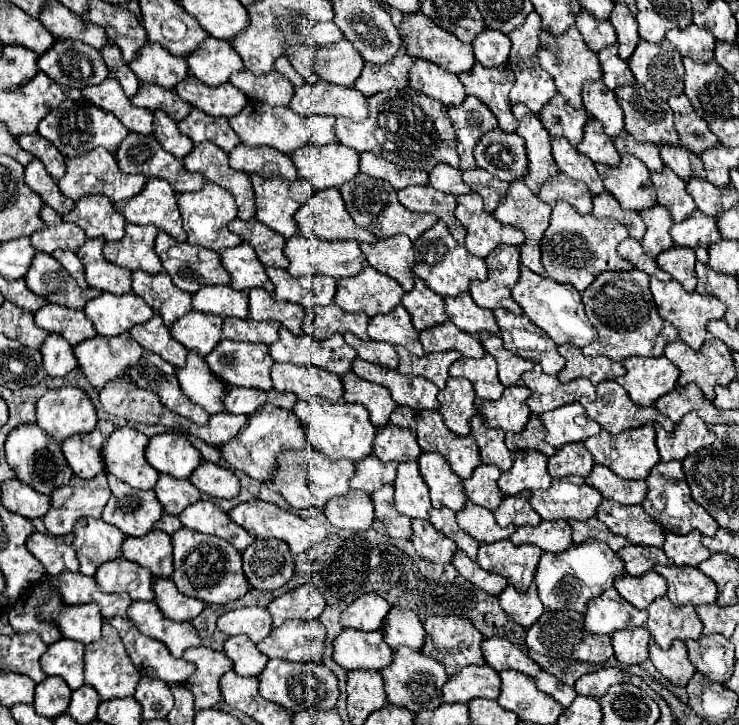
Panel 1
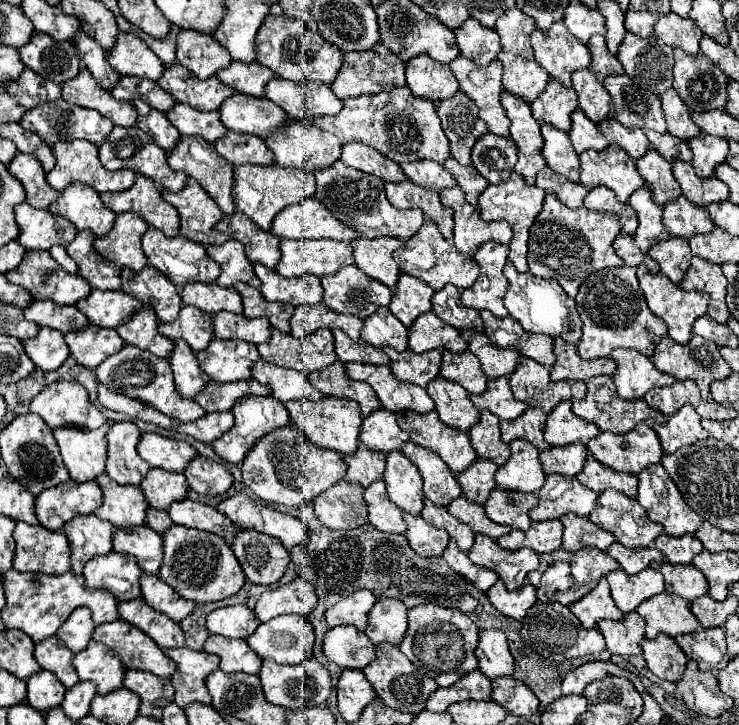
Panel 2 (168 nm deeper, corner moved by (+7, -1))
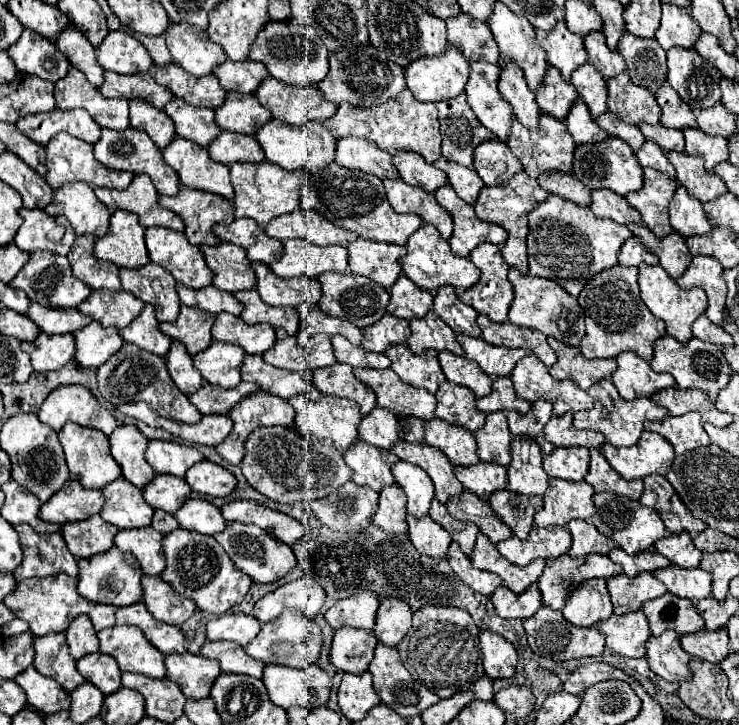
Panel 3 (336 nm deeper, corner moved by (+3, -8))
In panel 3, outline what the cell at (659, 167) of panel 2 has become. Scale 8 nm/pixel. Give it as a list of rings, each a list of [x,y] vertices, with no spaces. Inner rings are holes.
[[[646,141],[644,147],[642,147],[642,151],[636,153],[636,157],[638,157],[638,161],[640,161],[642,167],[654,167],[656,171],[662,171],[662,173],[666,173],[666,175],[676,177],[676,171],[674,171],[674,167],[672,167],[672,163],[668,161],[666,153],[664,153],[656,143]]]

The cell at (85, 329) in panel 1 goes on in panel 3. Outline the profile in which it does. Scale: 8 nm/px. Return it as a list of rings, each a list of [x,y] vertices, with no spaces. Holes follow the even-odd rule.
[[[32,303],[26,315],[40,327],[40,331],[48,335],[74,333],[92,321],[90,317],[82,315],[78,309],[52,309],[52,307],[42,307],[38,303]]]

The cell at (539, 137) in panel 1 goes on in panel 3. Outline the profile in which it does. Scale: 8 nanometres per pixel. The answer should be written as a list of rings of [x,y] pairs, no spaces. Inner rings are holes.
[[[504,63],[502,73],[500,73],[500,83],[498,83],[500,95],[512,105],[514,115],[524,127],[538,127],[540,119],[540,107],[536,105],[534,93],[526,87],[522,71],[514,63]]]

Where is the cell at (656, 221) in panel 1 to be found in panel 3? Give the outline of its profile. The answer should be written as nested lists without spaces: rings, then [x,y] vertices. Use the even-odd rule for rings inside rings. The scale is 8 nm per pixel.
[[[644,169],[644,187],[638,193],[630,193],[626,199],[642,215],[644,225],[656,235],[666,237],[672,233],[668,223],[668,203],[676,191],[676,181],[656,169]]]

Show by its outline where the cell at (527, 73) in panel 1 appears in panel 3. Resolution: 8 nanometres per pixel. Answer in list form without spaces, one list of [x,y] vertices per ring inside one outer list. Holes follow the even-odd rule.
[[[496,1],[494,13],[488,19],[488,27],[492,29],[494,39],[496,39],[498,47],[500,47],[500,59],[502,59],[502,63],[510,63],[510,61],[516,63],[524,71],[524,77],[526,77],[526,83],[528,83],[530,91],[536,93],[538,87],[544,83],[544,75],[548,71],[548,61],[546,61],[546,53],[536,43],[534,27],[530,25],[530,21],[522,19],[520,15],[514,15],[504,3]]]

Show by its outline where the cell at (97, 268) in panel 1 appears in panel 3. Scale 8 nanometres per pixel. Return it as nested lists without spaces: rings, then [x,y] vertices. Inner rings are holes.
[[[82,235],[76,237],[74,247],[70,249],[70,253],[66,255],[70,265],[72,265],[72,273],[88,283],[92,289],[110,289],[110,291],[120,291],[120,267],[110,263],[110,261],[100,261],[94,257],[92,249],[94,249],[96,237],[94,235]]]

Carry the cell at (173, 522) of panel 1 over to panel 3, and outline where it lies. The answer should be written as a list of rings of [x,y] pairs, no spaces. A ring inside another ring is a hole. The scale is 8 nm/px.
[[[158,509],[158,511],[154,511],[152,527],[154,527],[156,531],[160,531],[162,535],[168,535],[168,533],[172,533],[174,529],[178,529],[178,521],[174,519],[174,515],[170,515],[170,513]]]

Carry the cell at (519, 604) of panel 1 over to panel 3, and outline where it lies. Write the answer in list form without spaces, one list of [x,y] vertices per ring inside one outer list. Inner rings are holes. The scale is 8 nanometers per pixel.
[[[500,585],[490,599],[494,603],[496,615],[502,619],[530,619],[530,615],[542,607],[542,595],[536,585],[528,587],[522,595],[516,595],[508,587]]]

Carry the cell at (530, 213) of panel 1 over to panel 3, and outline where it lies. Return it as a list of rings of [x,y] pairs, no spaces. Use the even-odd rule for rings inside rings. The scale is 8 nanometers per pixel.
[[[520,171],[518,175],[514,175],[508,183],[504,185],[496,185],[496,187],[488,187],[484,185],[478,201],[474,203],[474,211],[476,215],[486,221],[486,223],[496,223],[500,227],[504,227],[508,231],[508,241],[502,247],[502,255],[506,259],[508,265],[516,267],[520,273],[528,273],[528,253],[526,253],[526,235],[528,235],[528,215],[530,211],[546,201],[548,193],[538,185],[536,179],[530,179],[524,171]]]

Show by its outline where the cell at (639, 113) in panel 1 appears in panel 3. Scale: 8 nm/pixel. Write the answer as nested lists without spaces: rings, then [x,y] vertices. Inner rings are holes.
[[[626,71],[608,79],[608,109],[630,125],[654,125],[660,123],[662,115],[654,95],[648,89],[634,85]]]

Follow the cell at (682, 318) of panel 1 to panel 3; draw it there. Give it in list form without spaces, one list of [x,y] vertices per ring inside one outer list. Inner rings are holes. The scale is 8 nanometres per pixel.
[[[642,263],[640,267],[640,275],[638,275],[638,285],[640,285],[640,297],[646,303],[646,307],[652,311],[652,315],[656,315],[658,319],[662,319],[666,323],[666,331],[678,339],[678,343],[686,343],[692,337],[692,323],[704,315],[706,307],[708,307],[708,299],[706,293],[696,287],[696,289],[680,289],[676,285],[676,281],[660,267],[660,265],[646,265]]]

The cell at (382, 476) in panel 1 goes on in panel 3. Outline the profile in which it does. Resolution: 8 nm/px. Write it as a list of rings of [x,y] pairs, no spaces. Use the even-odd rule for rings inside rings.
[[[356,441],[346,453],[344,461],[352,469],[352,481],[356,485],[368,485],[374,491],[382,491],[382,487],[394,483],[394,475],[390,465],[398,457],[390,451],[382,451],[364,441]]]

